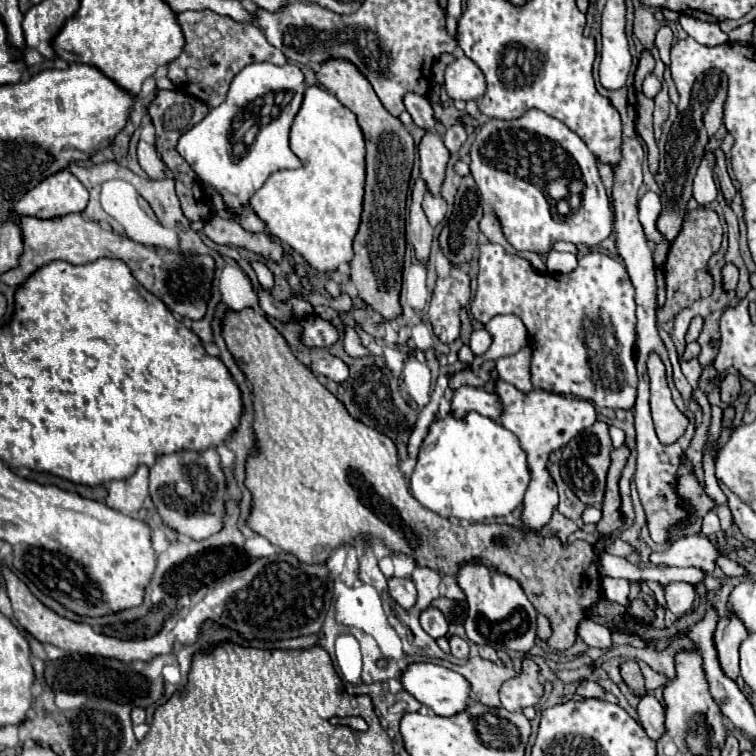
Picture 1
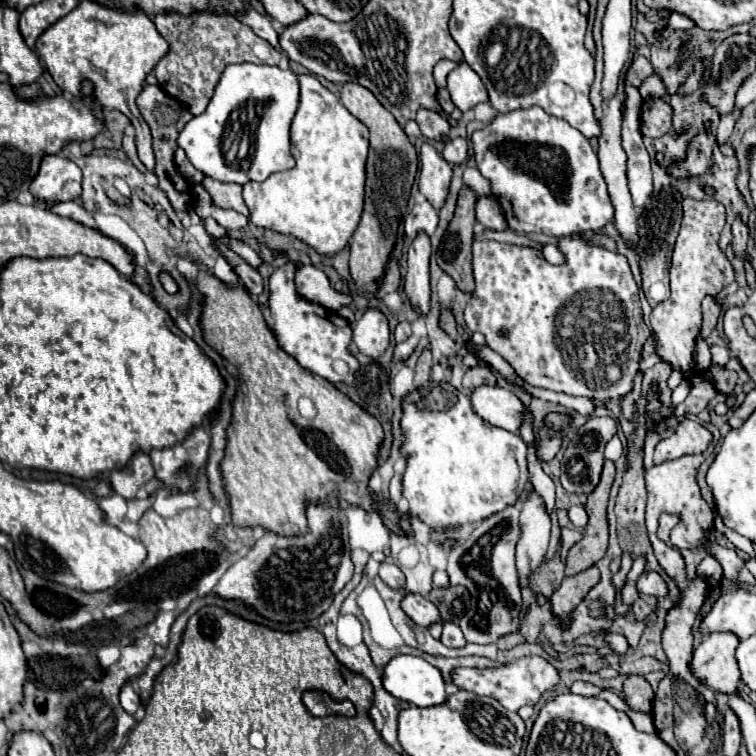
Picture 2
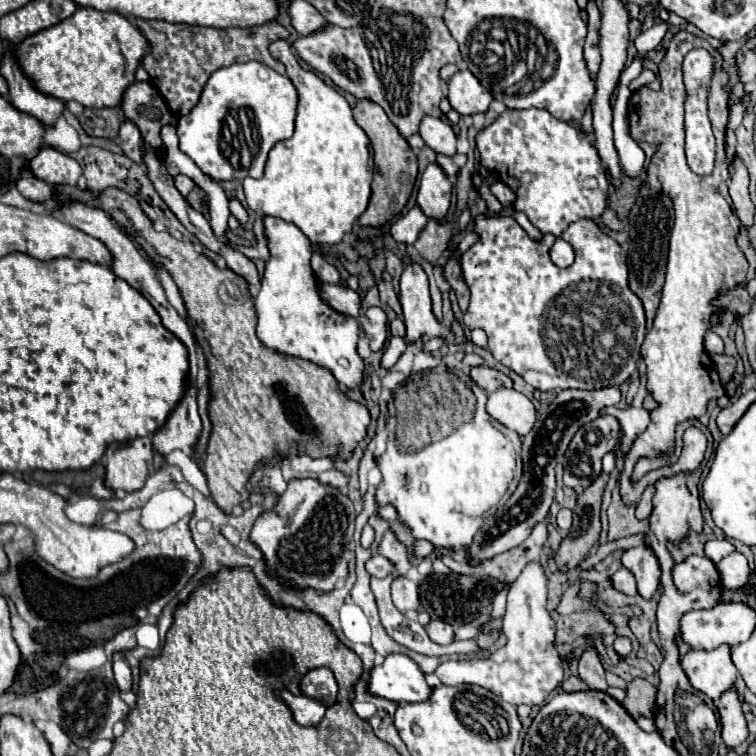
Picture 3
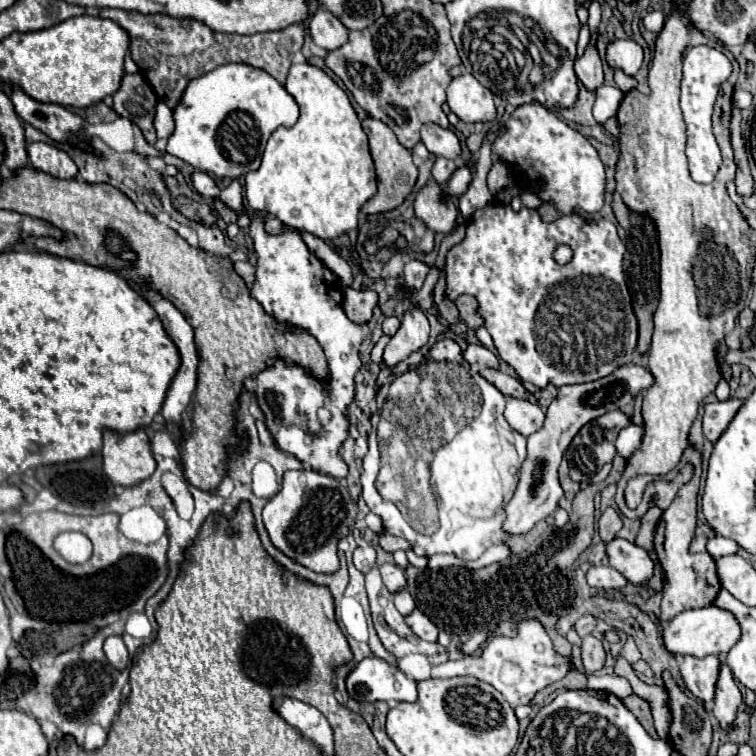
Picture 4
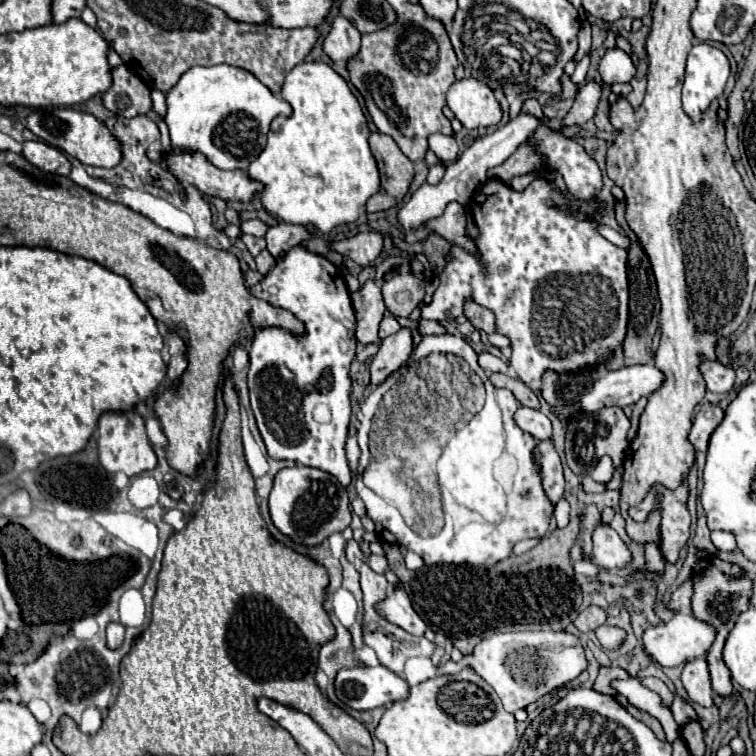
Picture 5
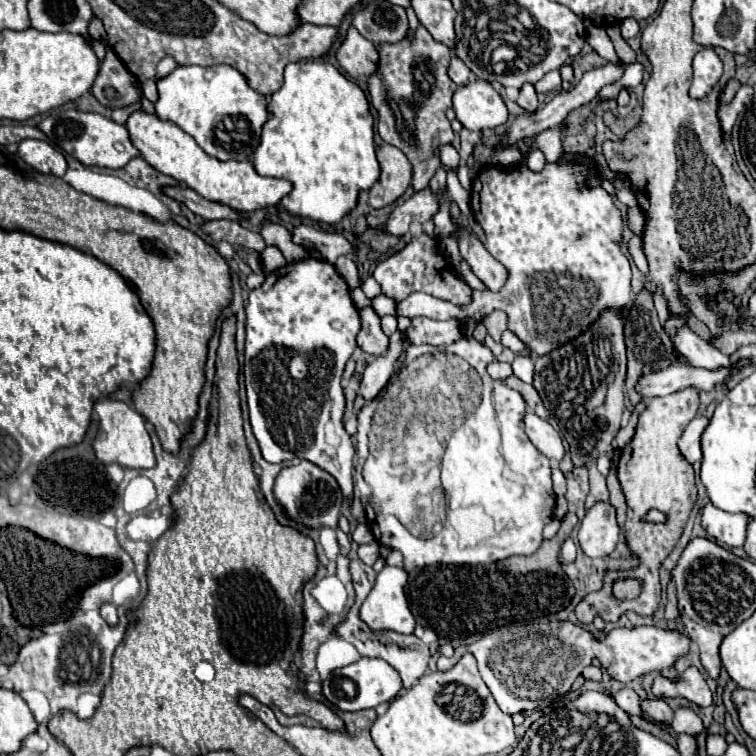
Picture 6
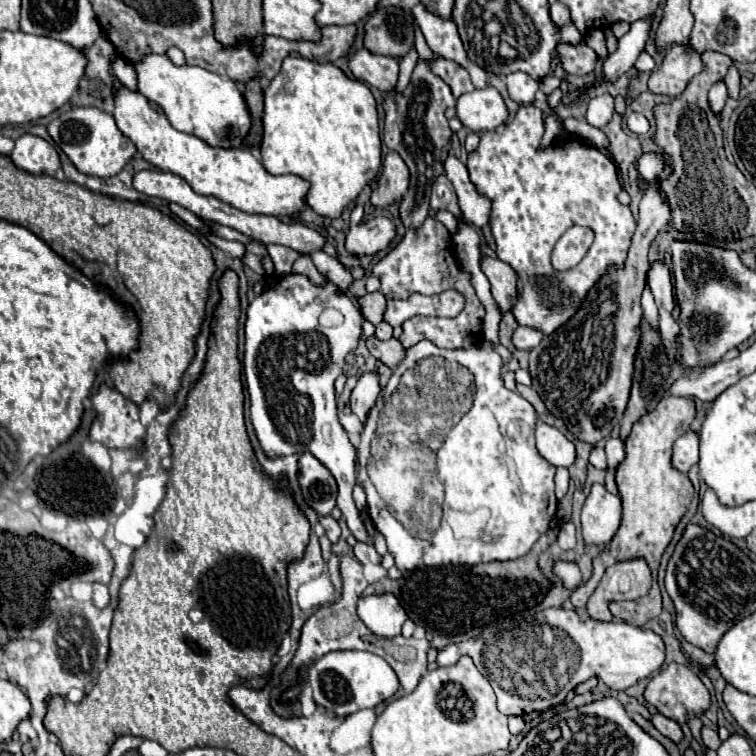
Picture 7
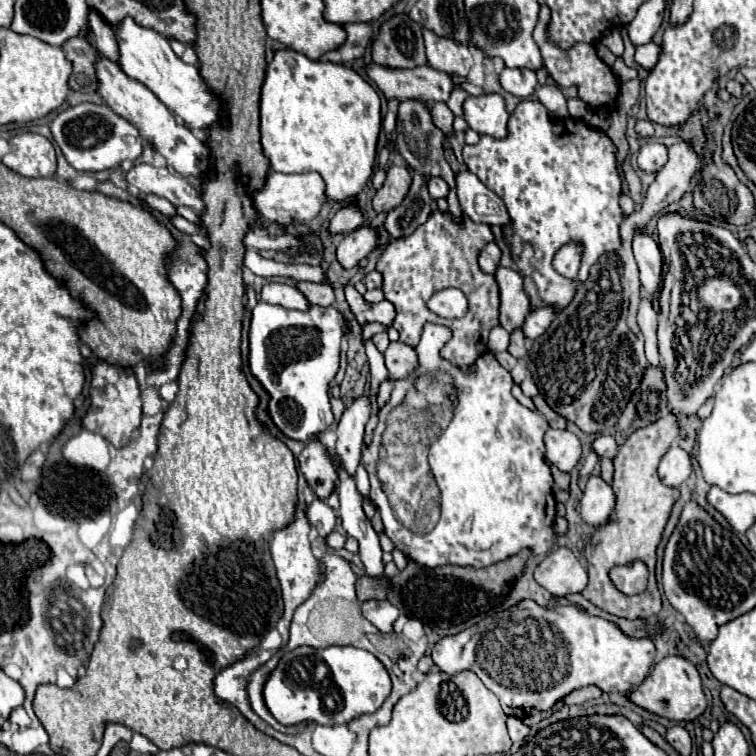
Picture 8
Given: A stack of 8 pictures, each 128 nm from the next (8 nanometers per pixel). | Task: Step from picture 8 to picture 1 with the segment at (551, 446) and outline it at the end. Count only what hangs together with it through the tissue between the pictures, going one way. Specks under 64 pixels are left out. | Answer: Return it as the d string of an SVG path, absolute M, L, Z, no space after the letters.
M460 386L452 398L450 414L454 418L464 418L468 412L478 412L492 420L500 418L500 400L482 388L474 386Z

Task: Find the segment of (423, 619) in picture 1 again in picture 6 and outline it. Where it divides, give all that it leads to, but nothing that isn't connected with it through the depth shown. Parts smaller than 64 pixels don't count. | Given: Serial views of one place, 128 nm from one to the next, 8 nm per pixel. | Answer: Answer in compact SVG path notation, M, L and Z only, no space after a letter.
M372 542L372 544L362 544L362 546L358 548L358 556L360 556L360 560L362 560L364 564L374 566L374 562L378 560L378 544L376 544L376 542Z

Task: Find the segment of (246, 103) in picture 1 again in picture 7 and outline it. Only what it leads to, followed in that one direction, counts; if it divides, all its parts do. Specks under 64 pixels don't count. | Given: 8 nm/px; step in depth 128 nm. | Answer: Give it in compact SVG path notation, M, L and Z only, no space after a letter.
M166 54L144 56L140 64L134 64L138 72L138 88L152 104L160 106L170 124L186 134L204 140L212 148L242 148L244 140L254 124L248 110L244 90L238 82L222 78L198 66L174 66Z

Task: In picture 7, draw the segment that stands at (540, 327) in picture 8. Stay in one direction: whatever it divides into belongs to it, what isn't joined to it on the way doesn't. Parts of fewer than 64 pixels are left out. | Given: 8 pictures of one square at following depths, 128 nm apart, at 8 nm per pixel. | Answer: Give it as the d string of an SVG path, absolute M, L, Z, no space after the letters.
M518 326L512 334L512 344L516 350L532 350L536 348L536 344L540 344L540 340L542 340L542 332L536 332L534 328Z

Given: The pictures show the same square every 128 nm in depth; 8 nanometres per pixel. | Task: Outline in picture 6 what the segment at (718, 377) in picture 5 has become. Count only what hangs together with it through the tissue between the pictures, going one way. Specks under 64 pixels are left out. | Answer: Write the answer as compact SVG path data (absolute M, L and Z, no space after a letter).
M670 316L666 330L672 336L680 354L686 356L690 366L704 370L720 370L730 366L730 358L724 352L720 352L718 348L710 346L700 336L696 336L680 318Z

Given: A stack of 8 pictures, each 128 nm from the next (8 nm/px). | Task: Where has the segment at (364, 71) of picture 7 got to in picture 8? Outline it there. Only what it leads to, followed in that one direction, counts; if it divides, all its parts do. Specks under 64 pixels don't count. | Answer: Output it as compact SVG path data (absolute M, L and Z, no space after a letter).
M370 62L366 64L366 74L386 98L398 98L400 102L412 96L424 96L430 104L446 102L454 88L450 74L430 66L388 68Z

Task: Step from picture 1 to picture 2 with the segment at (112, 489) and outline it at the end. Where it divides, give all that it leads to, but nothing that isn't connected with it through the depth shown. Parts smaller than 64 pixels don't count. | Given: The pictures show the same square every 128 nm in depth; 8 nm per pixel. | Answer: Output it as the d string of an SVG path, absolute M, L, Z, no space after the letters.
M138 452L134 454L126 470L114 470L110 474L110 484L116 494L120 494L126 500L132 500L136 498L138 490L152 478L154 478L154 468L150 456Z

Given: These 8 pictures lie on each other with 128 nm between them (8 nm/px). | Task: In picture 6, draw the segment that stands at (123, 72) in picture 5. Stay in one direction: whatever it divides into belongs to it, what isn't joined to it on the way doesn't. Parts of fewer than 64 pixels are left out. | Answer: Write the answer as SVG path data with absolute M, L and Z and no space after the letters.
M110 46L106 58L102 60L98 78L92 86L92 94L108 108L124 108L142 100L138 80L128 72L128 68L110 50Z

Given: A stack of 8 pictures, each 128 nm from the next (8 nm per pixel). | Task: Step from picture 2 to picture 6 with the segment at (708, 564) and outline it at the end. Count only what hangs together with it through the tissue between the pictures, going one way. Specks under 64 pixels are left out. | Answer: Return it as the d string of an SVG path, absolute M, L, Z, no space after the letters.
M706 504L702 512L702 528L712 536L720 546L736 548L746 540L748 518L744 514L728 514L720 512L712 504Z

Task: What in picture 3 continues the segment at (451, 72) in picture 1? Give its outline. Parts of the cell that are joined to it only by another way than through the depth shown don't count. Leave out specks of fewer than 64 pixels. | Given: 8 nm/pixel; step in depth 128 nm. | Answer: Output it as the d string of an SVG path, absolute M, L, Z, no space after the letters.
M460 70L448 80L448 100L458 114L466 116L486 112L492 96L470 70Z

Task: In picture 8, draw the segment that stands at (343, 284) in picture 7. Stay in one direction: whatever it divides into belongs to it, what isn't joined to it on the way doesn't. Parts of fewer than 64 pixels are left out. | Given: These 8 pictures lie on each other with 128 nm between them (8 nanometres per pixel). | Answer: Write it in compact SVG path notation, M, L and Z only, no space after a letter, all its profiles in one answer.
M346 284L344 286L344 294L346 294L346 300L348 300L348 304L350 304L350 308L356 314L356 318L358 318L360 324L380 322L386 328L392 326L394 316L396 316L392 302L382 300L378 304L364 304L364 298L358 294L358 290L352 284Z

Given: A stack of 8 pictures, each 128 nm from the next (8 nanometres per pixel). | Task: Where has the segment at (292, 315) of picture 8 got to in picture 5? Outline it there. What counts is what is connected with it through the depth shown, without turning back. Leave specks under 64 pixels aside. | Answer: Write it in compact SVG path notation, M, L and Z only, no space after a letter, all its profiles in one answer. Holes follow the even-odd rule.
M294 246L276 260L276 266L256 286L252 286L250 292L252 296L266 300L272 306L290 310L308 328L308 336L288 336L288 332L280 328L264 328L252 338L248 388L250 388L252 410L268 454L276 460L292 460L292 462L302 462L304 466L320 468L328 474L334 474L342 486L348 486L352 474L346 460L344 444L348 438L348 422L350 422L350 386L352 386L350 362L354 360L354 350L356 350L356 338L354 338L356 318L342 270L332 262L328 262L324 256L312 254L304 246ZM316 404L328 406L330 422L316 422L314 418Z

